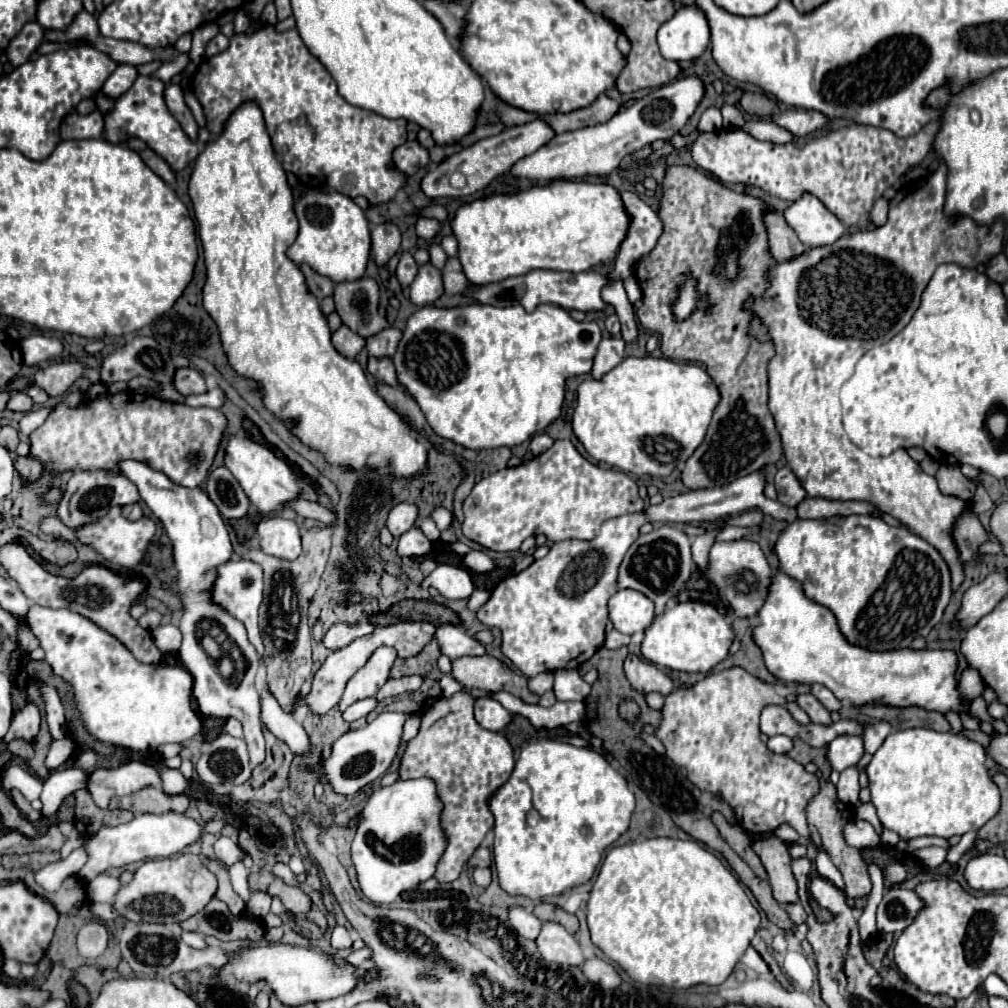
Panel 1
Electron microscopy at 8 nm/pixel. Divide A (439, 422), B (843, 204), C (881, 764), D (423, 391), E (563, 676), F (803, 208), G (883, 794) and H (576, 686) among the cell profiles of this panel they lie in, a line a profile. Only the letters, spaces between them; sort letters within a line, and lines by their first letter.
A D
B
C G
E H
F

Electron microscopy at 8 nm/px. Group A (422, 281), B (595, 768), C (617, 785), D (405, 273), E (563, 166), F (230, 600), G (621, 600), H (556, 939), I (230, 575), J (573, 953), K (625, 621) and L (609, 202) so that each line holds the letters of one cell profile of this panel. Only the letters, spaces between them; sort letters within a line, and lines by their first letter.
A
B C
D
E
F I
G K
H J
L

